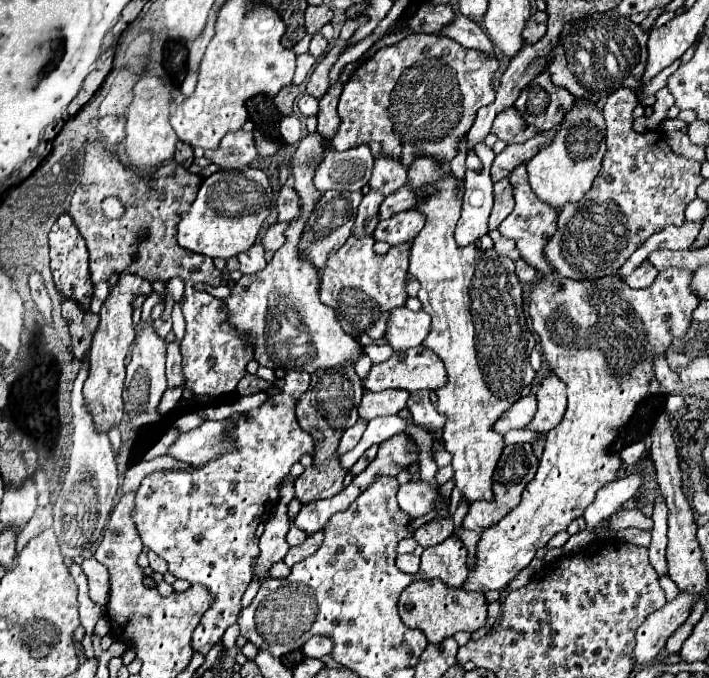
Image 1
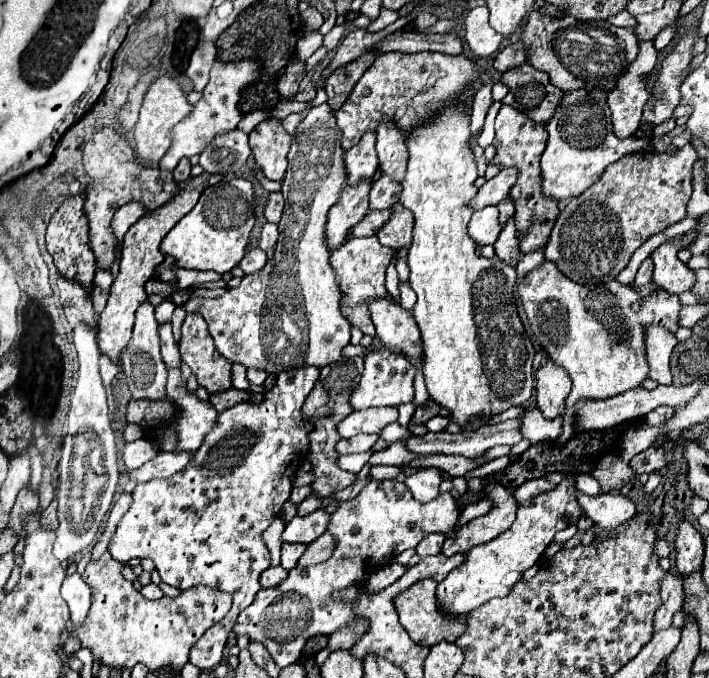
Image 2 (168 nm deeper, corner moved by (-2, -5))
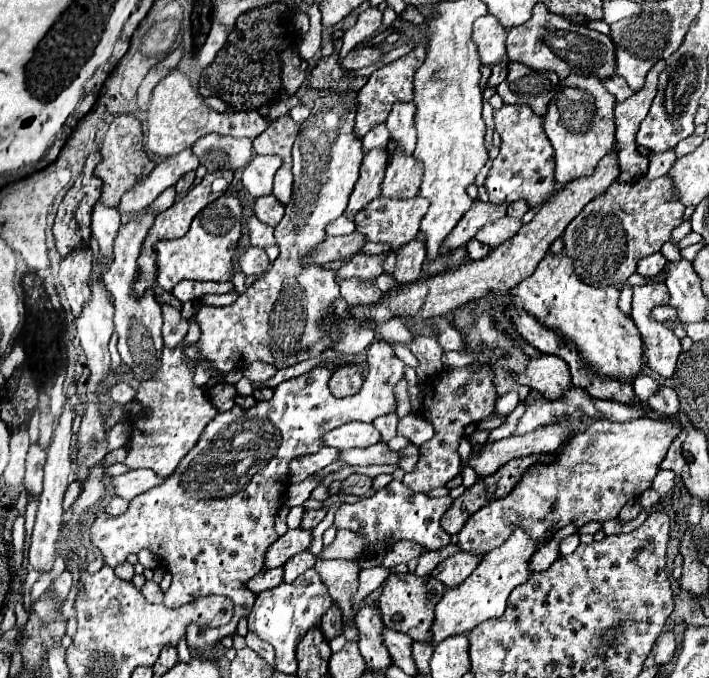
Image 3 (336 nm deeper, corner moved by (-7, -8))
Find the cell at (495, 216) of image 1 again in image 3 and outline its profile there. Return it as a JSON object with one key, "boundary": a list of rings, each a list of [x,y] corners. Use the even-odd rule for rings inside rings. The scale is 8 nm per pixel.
{"boundary":[[[518,200],[518,202],[512,202],[512,204],[508,204],[508,216],[512,216],[512,218],[522,218],[526,212],[530,210],[530,206],[524,202],[524,200]]]}

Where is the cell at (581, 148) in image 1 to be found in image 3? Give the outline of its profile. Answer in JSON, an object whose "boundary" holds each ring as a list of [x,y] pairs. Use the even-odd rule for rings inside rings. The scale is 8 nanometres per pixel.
{"boundary":[[[570,74],[560,78],[558,90],[544,114],[544,130],[556,150],[556,182],[568,184],[578,176],[590,176],[598,160],[612,152],[614,138],[614,104],[616,98],[602,86],[598,76]]]}

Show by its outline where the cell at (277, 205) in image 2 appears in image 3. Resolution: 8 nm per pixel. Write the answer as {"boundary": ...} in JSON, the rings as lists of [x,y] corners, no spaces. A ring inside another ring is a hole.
{"boundary":[[[274,194],[260,196],[254,202],[254,216],[268,226],[278,226],[284,216],[284,206],[274,198]]]}

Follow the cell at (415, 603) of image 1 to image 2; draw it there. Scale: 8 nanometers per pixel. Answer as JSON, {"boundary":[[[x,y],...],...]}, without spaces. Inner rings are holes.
{"boundary":[[[423,579],[415,585],[411,585],[407,591],[403,591],[397,599],[395,599],[395,607],[399,613],[399,621],[405,627],[405,631],[409,633],[409,637],[417,643],[417,645],[427,645],[433,647],[439,641],[449,641],[453,643],[461,633],[465,633],[467,629],[467,615],[459,615],[459,617],[449,617],[439,601],[437,601],[437,582],[432,579]]]}

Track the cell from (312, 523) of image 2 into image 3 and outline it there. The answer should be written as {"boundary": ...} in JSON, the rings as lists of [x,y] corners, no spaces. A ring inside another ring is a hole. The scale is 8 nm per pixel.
{"boundary":[[[288,530],[284,536],[280,536],[266,552],[264,556],[264,568],[262,570],[270,570],[270,568],[278,568],[284,566],[288,558],[292,558],[298,552],[308,550],[312,542],[312,536],[308,530]]]}

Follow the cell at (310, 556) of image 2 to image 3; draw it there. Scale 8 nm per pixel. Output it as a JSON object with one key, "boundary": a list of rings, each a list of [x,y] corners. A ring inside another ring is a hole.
{"boundary":[[[338,530],[332,546],[324,548],[322,558],[344,558],[358,560],[366,552],[366,536],[352,530]]]}

